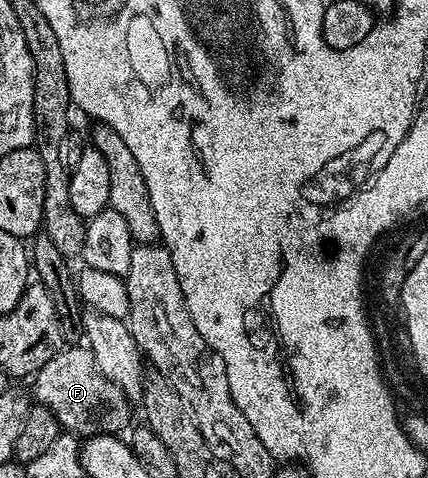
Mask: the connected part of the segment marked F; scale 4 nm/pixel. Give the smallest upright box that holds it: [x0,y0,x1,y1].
[34,346,132,433]

